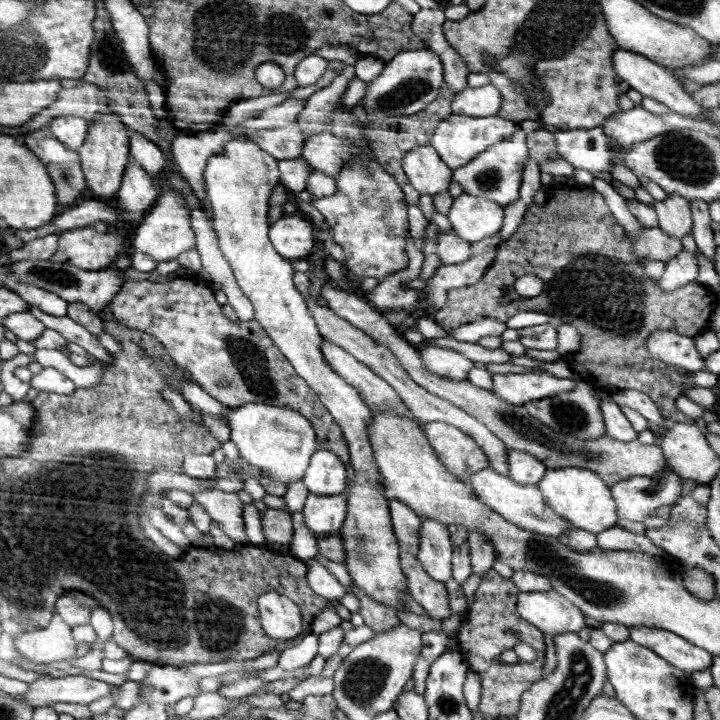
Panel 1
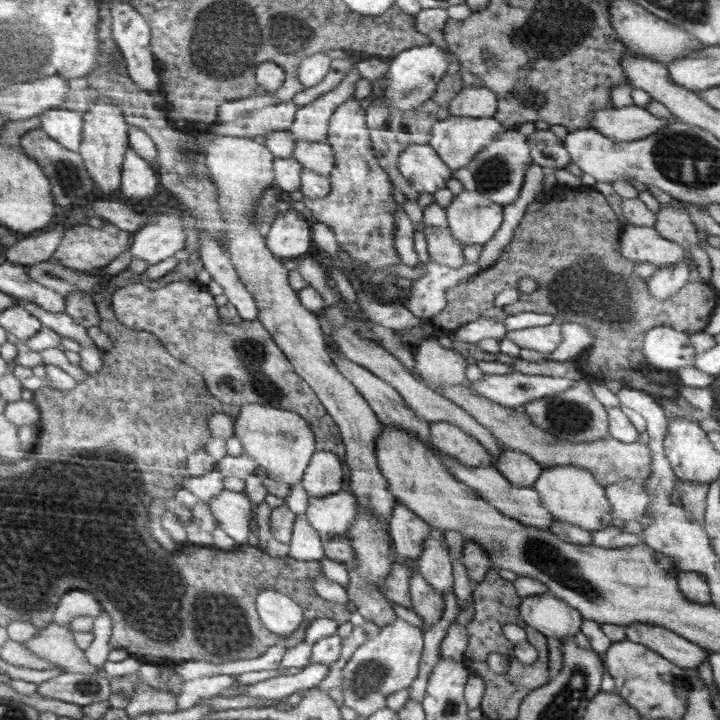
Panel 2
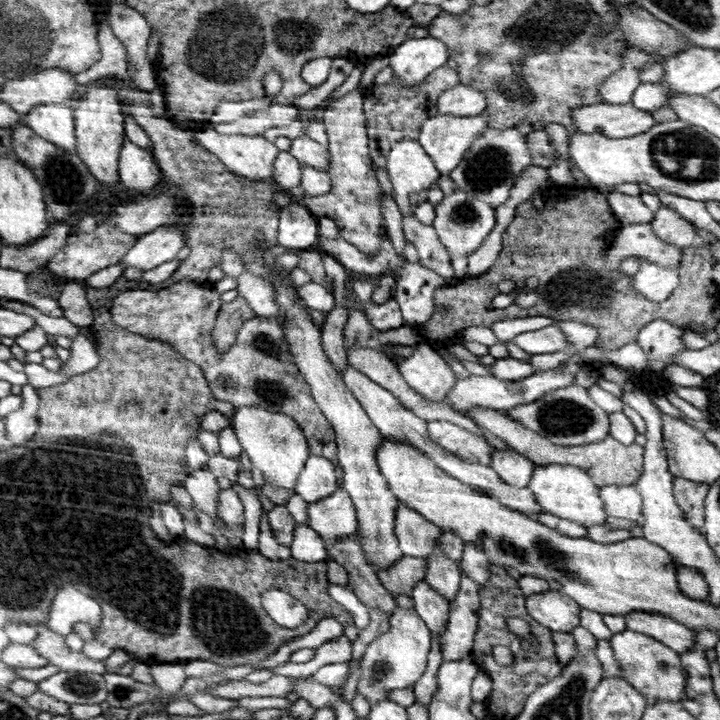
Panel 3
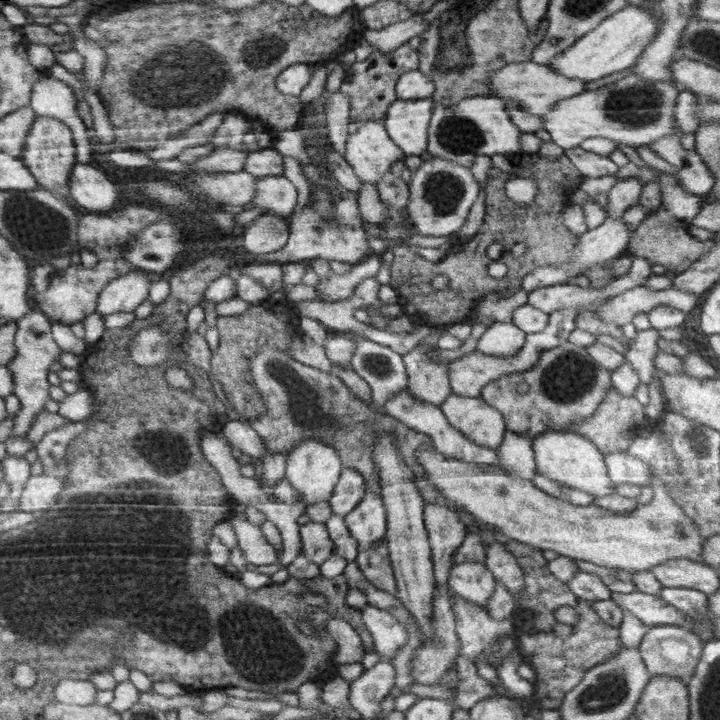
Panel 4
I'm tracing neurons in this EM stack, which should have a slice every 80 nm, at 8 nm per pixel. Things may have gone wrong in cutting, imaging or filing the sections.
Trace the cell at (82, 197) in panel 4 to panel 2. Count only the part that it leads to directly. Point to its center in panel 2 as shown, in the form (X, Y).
(138, 179)

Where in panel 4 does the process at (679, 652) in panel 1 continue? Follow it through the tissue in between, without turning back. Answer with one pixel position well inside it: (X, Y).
(684, 572)

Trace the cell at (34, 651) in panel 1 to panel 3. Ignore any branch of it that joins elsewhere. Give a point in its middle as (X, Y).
(53, 647)

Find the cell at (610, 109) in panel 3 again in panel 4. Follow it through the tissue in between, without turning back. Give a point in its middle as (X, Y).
(535, 87)

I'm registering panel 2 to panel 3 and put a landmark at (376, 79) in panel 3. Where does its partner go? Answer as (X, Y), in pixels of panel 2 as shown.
(380, 82)

